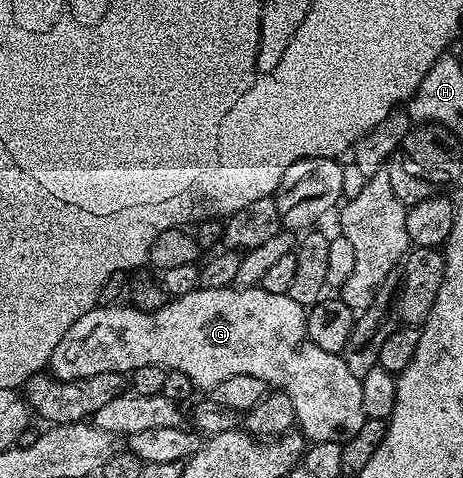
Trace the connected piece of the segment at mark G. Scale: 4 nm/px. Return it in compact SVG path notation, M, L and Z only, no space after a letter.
M198 286L192 292L186 293L184 296L177 296L168 299L160 308L154 312L145 312L141 308L134 306L126 306L122 308L119 304L111 304L108 308L96 306L89 309L85 314L81 314L81 318L77 318L77 322L73 322L73 326L69 326L69 330L65 330L65 338L61 338L61 342L53 350L54 356L131 356L131 360L167 360L167 370L172 372L180 372L187 375L194 387L201 390L214 390L221 382L225 382L229 378L233 378L237 374L249 374L253 378L261 378L261 382L265 386L284 392L289 398L289 402L293 404L295 418L297 421L298 431L302 432L304 437L311 442L333 442L348 440L353 438L353 434L357 434L357 430L361 430L364 422L363 407L361 406L361 379L358 376L349 374L349 370L345 366L342 355L334 352L326 352L321 350L321 346L317 346L317 342L313 342L307 333L307 312L304 305L293 302L293 298L287 293L271 294L268 290L256 286L254 288L241 288L238 286L230 286L227 288L209 289Z

